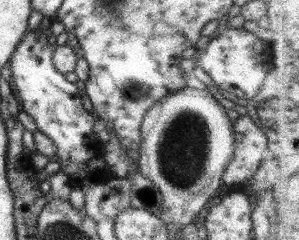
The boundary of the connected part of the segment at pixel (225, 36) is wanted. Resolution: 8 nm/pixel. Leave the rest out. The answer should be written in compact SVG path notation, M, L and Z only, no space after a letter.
M225 28L218 31L218 35L205 42L204 51L199 54L198 66L211 77L218 89L229 91L235 97L250 100L261 91L265 76L271 71L270 65L263 65L270 57L259 47L261 41L257 39L257 28Z

